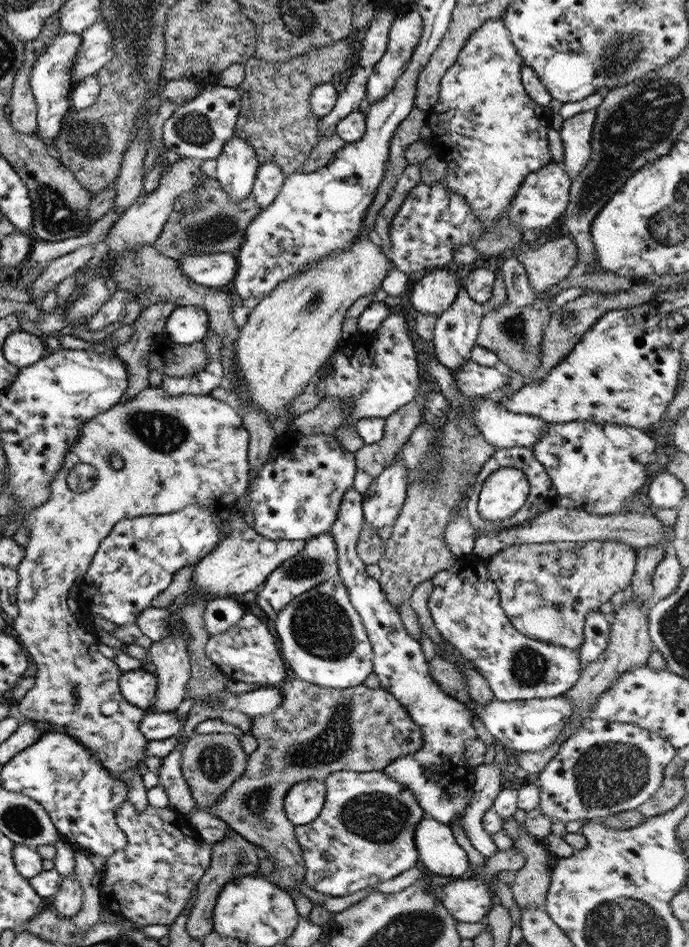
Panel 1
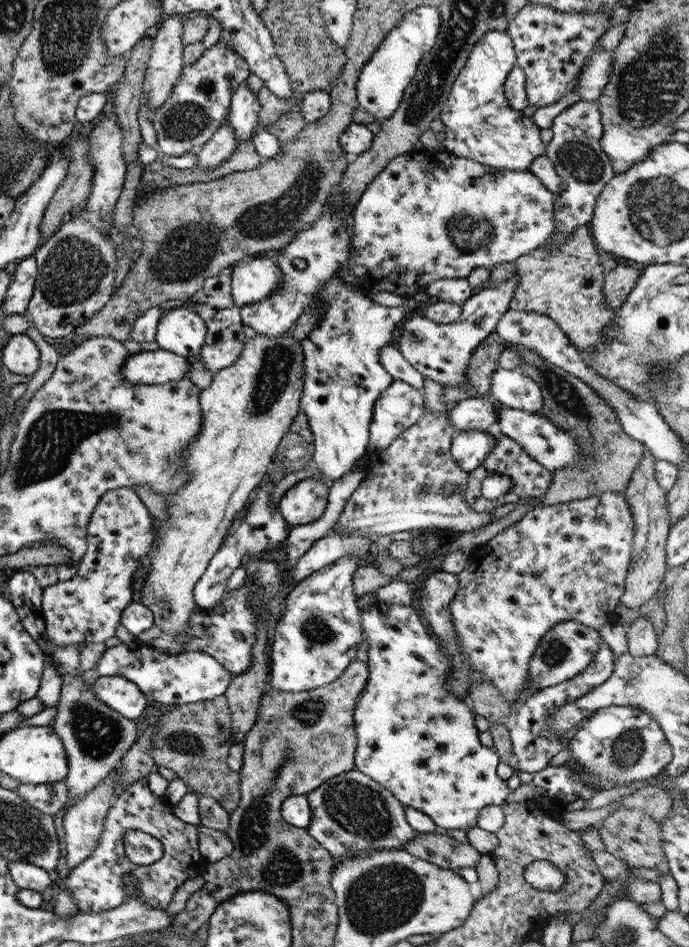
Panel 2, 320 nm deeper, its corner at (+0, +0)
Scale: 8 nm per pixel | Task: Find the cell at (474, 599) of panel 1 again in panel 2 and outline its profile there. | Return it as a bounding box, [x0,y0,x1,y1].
[526,622,599,690]

